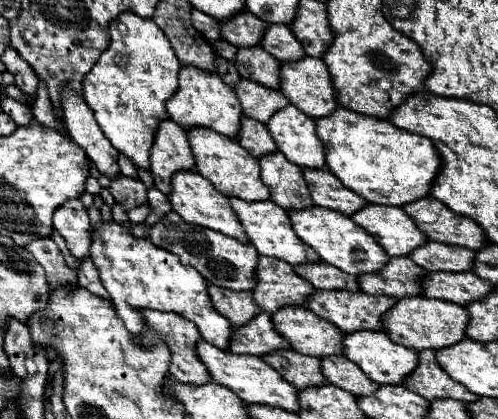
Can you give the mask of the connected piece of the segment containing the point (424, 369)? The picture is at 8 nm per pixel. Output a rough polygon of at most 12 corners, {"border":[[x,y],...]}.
{"border":[[417,351],[417,367],[403,381],[427,401],[475,401],[439,367],[433,351]]}

